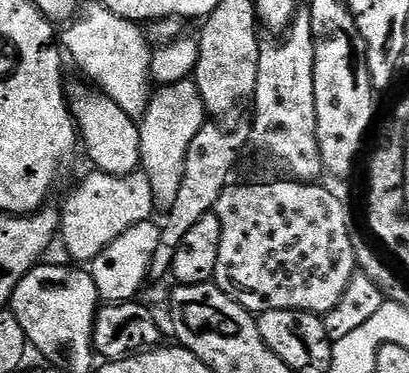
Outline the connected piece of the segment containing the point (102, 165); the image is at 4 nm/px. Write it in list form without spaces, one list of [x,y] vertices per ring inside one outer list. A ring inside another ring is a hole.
[[[82,84],[69,85],[66,98],[78,129],[81,147],[87,148],[86,156],[94,163],[91,165],[97,171],[113,176],[130,176],[139,171],[141,134],[135,117],[124,114],[124,110],[120,110],[120,106],[116,106],[116,102],[112,102],[112,98],[105,96],[102,91]]]

